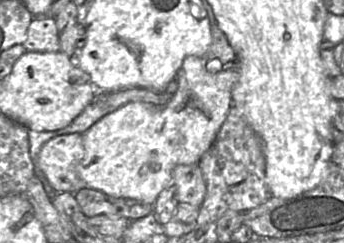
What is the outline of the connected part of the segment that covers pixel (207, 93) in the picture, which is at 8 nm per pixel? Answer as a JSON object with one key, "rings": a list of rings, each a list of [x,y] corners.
{"rings":[[[187,56],[177,72],[177,90],[165,106],[142,102],[128,103],[108,113],[82,134],[84,156],[76,167],[86,187],[113,197],[140,200],[153,204],[159,193],[172,182],[172,170],[177,165],[200,161],[214,142],[229,110],[232,91],[239,80],[238,69],[225,69],[216,59]]]}

